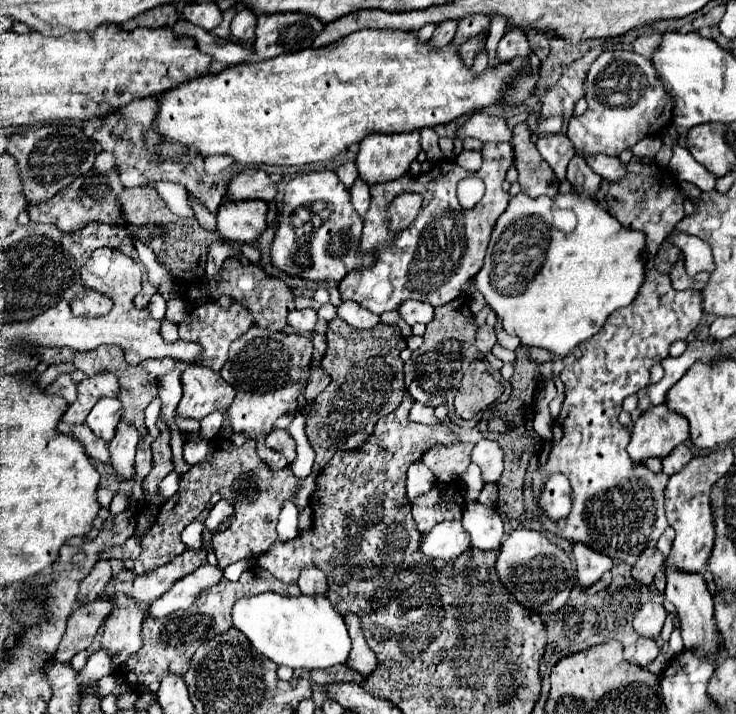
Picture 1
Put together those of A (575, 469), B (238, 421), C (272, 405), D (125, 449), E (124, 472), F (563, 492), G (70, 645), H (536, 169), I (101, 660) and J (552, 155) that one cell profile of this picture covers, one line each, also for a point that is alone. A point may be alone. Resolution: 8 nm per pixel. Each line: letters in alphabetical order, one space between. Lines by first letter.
A
B C
D E
F
G
H
I
J

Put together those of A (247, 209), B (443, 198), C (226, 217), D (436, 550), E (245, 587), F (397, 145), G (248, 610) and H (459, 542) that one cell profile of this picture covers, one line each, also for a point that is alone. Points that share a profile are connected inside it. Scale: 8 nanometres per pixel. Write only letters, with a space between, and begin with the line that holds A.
A C
B
D H
E
F
G

